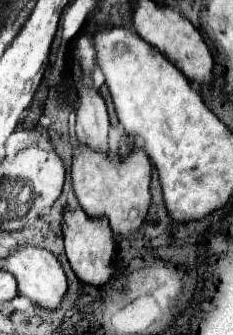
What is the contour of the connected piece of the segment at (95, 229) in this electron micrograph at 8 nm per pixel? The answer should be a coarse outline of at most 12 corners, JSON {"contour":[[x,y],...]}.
{"contour":[[65,212],[65,252],[83,284],[115,280],[107,220]]}

